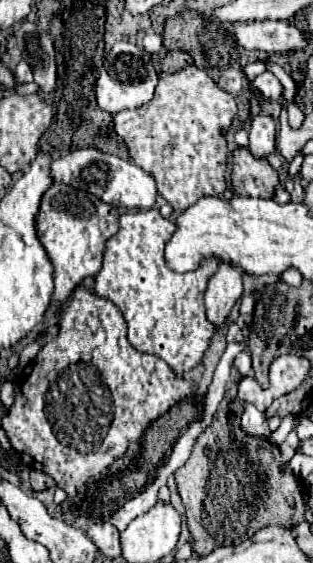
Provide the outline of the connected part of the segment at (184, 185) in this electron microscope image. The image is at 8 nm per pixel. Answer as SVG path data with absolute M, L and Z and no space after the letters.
M190 65L176 73L160 73L154 99L148 105L142 105L132 111L120 111L112 115L116 135L124 139L128 147L130 159L150 171L156 179L158 193L174 207L174 211L184 211L188 205L194 205L200 197L206 195L222 195L226 191L226 135L224 131L232 125L236 115L236 101L230 93L220 89L212 77L208 77L202 69Z

